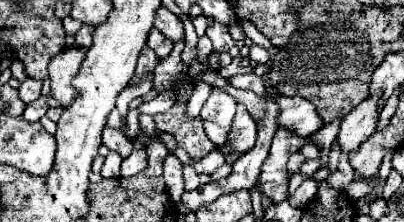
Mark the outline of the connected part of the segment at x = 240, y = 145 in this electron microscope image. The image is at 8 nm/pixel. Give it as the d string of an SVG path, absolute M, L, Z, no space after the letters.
M238 105L232 129L228 133L228 143L226 143L232 149L230 157L238 159L242 153L248 153L248 149L252 149L254 143L256 143L256 123L248 115L244 105Z

